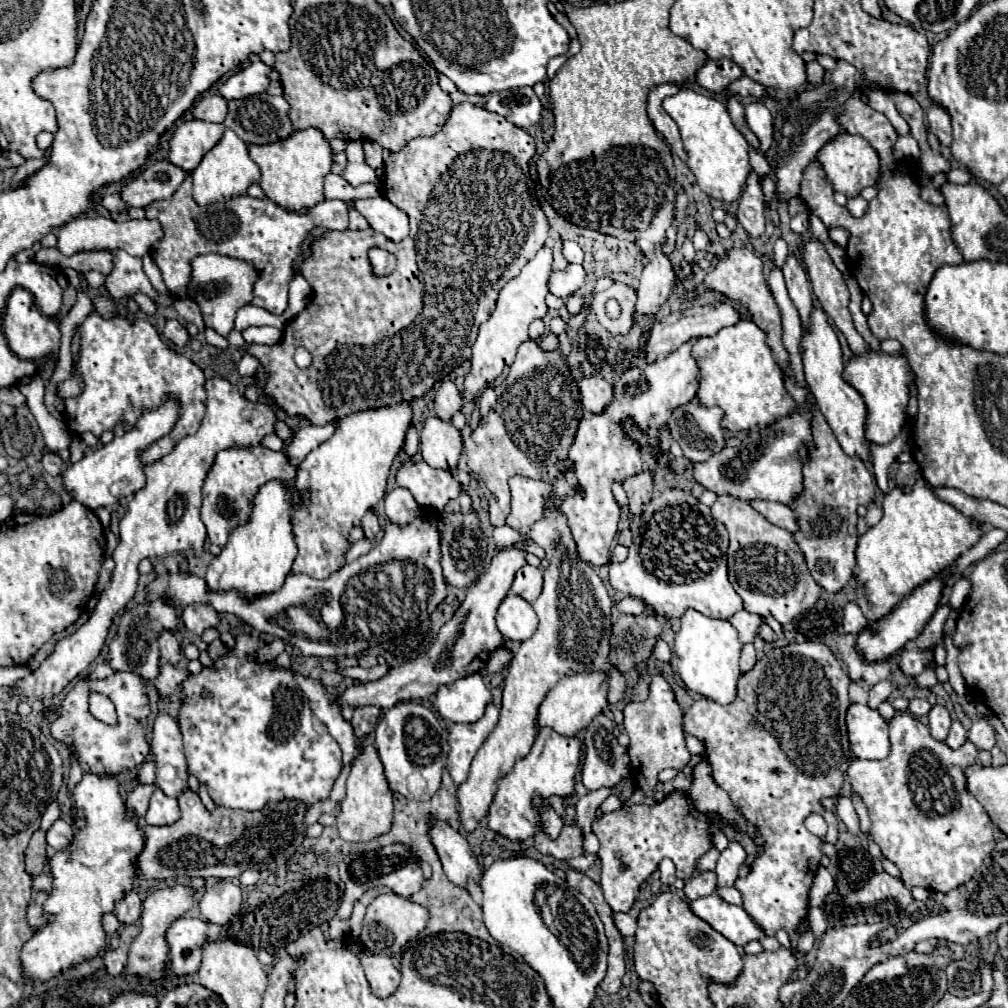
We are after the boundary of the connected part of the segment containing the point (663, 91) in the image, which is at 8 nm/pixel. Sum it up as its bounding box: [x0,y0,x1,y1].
[648,85,688,161]

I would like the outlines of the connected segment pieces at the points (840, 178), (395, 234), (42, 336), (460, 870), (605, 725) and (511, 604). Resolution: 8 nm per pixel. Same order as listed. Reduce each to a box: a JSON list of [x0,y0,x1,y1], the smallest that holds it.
[[816,131,880,197],[354,195,410,243],[4,287,60,361],[430,817,482,887],[582,713,630,791],[496,593,538,643]]

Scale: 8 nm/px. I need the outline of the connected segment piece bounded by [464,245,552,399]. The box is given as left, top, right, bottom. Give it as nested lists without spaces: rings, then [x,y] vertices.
[[[544,245],[520,271],[518,277],[508,281],[496,301],[496,309],[492,317],[480,327],[476,343],[472,347],[472,371],[468,373],[464,381],[464,397],[474,399],[480,395],[484,387],[494,381],[506,365],[512,365],[516,359],[516,349],[522,341],[528,339],[528,325],[534,319],[542,319],[546,315],[546,301],[544,297],[550,293],[548,289],[548,277],[552,273],[552,249]]]

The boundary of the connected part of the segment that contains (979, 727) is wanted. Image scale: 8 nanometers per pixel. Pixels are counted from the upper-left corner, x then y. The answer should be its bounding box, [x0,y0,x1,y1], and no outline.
[968,719,996,751]

